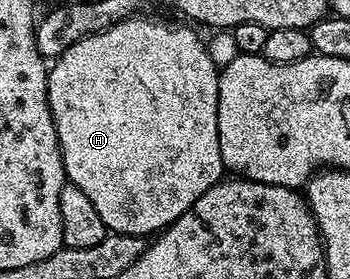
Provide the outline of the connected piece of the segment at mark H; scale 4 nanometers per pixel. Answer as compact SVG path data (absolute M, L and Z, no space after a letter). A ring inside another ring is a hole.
M139 18L123 19L105 31L83 36L81 40L71 44L61 56L52 60L51 66L48 68L49 108L53 114L57 140L61 146L66 180L75 184L79 189L83 189L83 193L87 193L91 205L95 205L99 217L103 217L103 225L110 232L118 235L149 237L154 233L164 231L176 219L183 217L183 213L187 213L187 209L191 209L191 205L195 205L195 201L199 201L199 197L203 197L203 193L207 193L207 189L222 182L226 170L223 165L223 153L219 153L219 121L217 120L219 69L211 61L206 40L200 39L192 31L192 29L194 30L192 26L189 26L190 28L180 27L177 23L164 23L161 19Z

